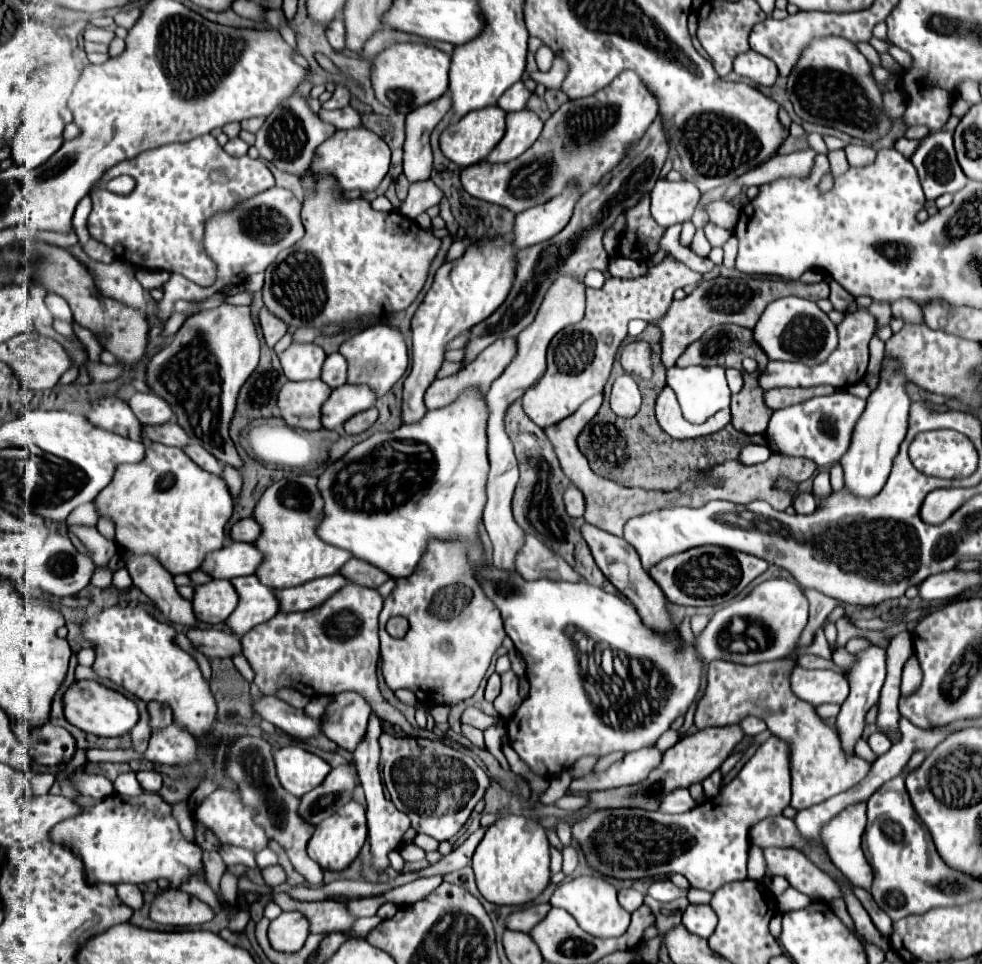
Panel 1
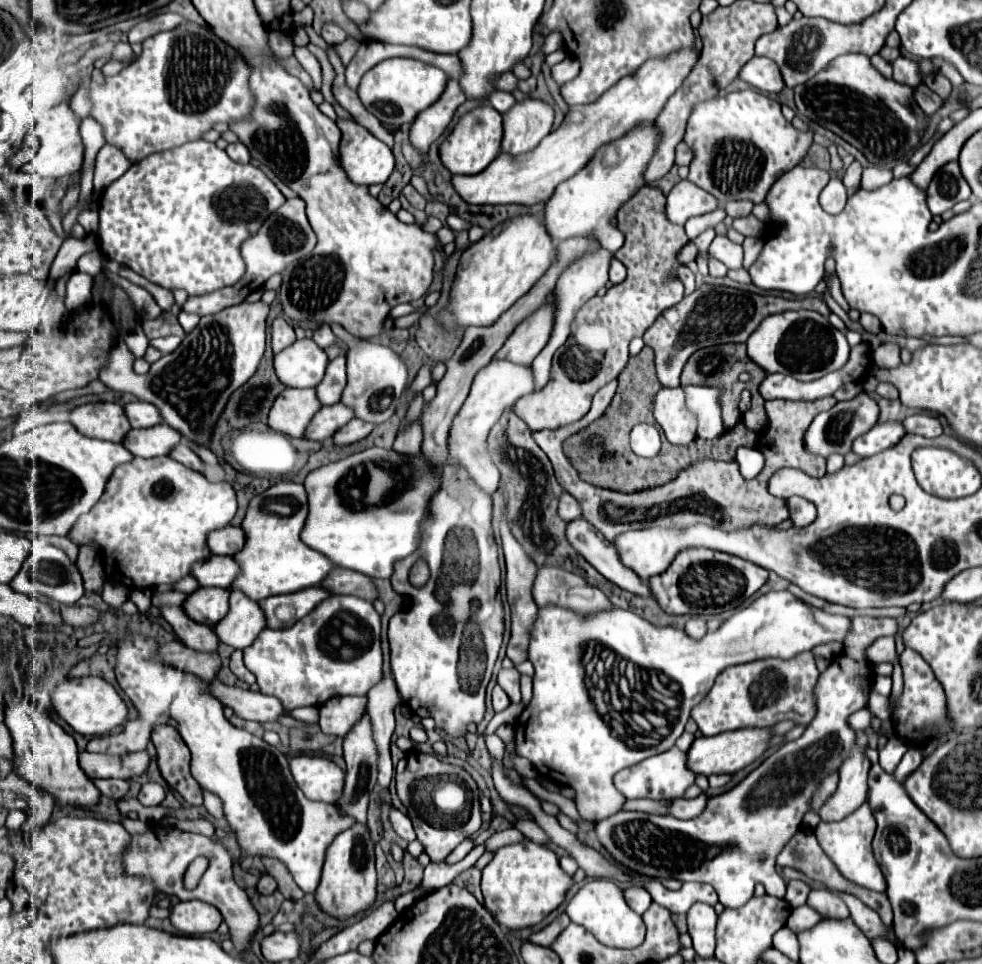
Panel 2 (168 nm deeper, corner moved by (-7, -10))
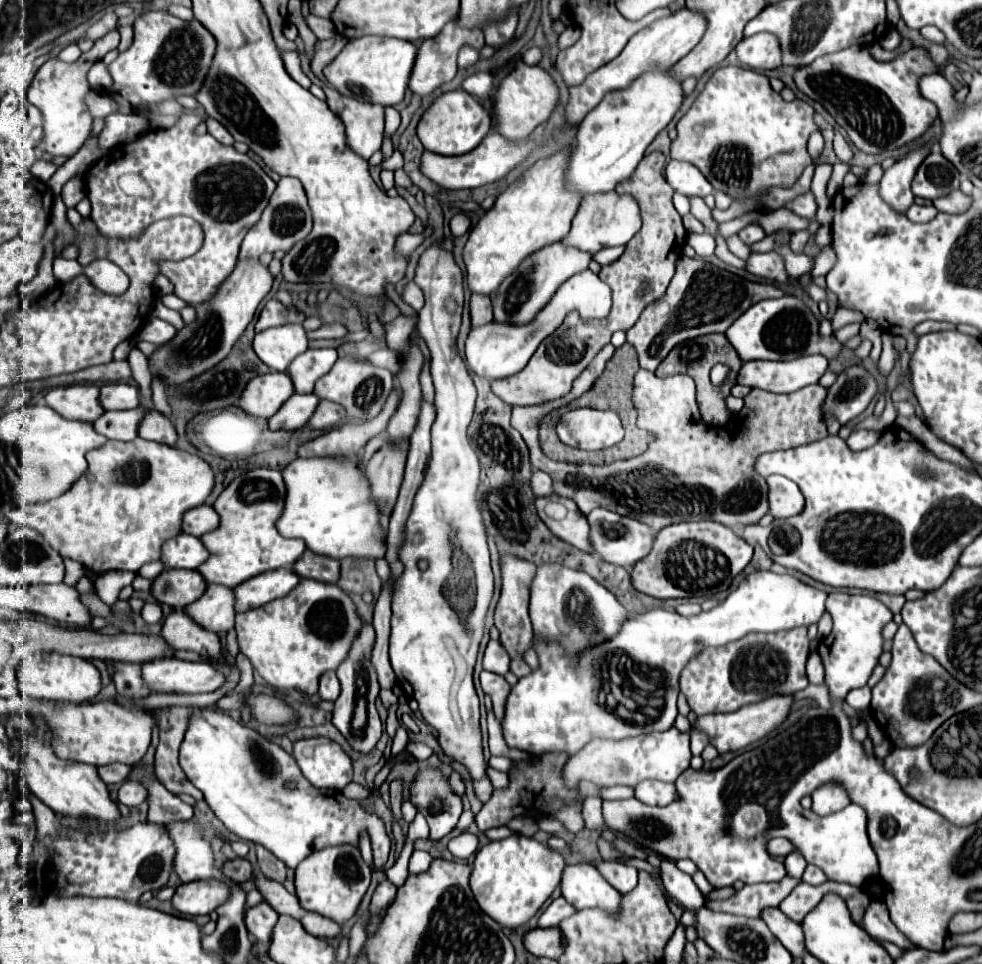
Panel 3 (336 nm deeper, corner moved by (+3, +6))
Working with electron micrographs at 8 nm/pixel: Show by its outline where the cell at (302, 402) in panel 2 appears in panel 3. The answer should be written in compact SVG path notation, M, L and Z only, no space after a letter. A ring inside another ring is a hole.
M268 372L264 376L256 376L256 380L248 382L248 388L244 388L244 396L240 396L240 408L252 416L270 418L278 412L278 408L294 394L294 384L286 372Z

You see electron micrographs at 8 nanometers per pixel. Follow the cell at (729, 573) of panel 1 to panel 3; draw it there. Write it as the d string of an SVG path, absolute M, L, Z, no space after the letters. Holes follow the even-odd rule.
M680 522L662 528L656 538L652 552L636 562L632 570L632 586L652 598L710 598L718 592L728 590L732 578L744 570L752 558L752 546L734 534L732 528L712 522Z

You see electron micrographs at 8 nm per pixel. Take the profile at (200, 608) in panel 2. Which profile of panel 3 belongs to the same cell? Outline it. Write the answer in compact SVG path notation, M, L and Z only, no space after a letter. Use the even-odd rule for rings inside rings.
M164 570L160 576L152 580L152 596L160 604L168 604L172 608L184 608L196 602L206 590L206 582L198 572L188 570Z

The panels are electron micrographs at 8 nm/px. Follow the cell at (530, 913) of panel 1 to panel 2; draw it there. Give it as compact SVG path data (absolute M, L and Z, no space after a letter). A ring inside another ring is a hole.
M560 914L554 922L550 922L548 926L544 926L540 932L534 932L528 940L538 944L538 946L550 946L552 940L570 924L570 918L566 914Z

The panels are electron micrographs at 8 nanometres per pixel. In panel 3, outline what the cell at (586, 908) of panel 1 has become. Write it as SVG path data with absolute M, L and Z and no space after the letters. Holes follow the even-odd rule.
M568 864L562 872L560 890L576 910L602 908L616 912L622 900L622 894L614 890L594 866L586 864Z

